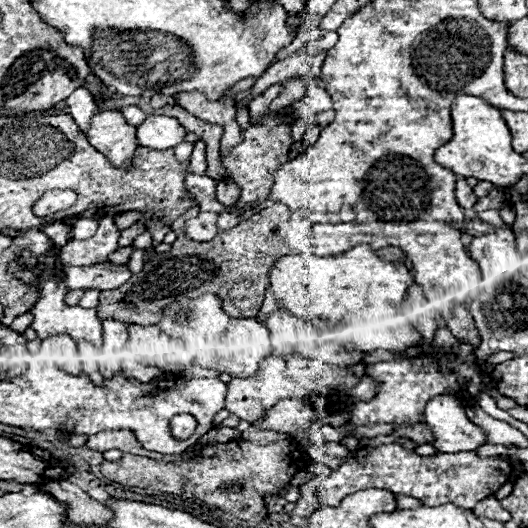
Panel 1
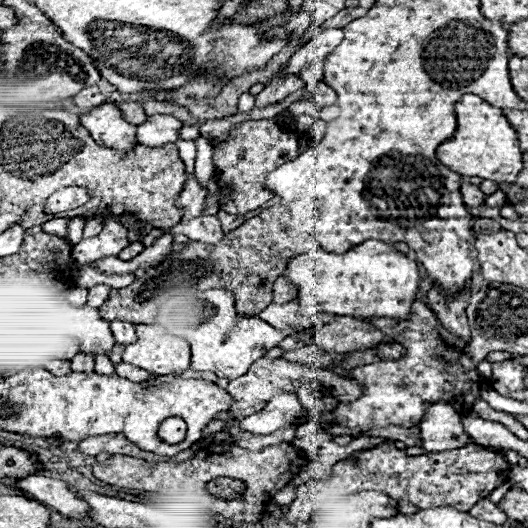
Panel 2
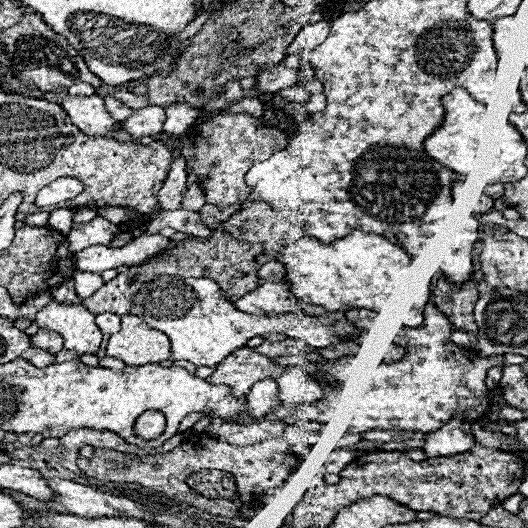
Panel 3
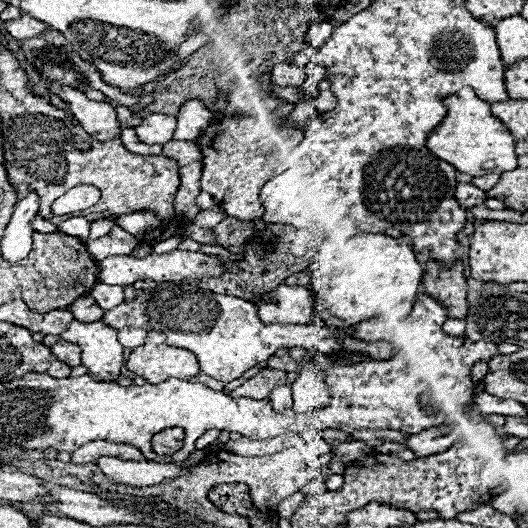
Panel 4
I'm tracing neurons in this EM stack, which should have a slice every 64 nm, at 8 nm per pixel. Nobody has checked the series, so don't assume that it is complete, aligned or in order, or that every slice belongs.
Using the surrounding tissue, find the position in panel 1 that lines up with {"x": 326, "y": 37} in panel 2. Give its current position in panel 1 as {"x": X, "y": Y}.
{"x": 320, "y": 38}

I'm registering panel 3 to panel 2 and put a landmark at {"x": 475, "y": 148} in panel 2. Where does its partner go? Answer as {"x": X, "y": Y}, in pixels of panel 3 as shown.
{"x": 467, "y": 144}

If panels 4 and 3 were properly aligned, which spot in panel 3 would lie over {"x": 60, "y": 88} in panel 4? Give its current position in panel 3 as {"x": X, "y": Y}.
{"x": 47, "y": 79}

